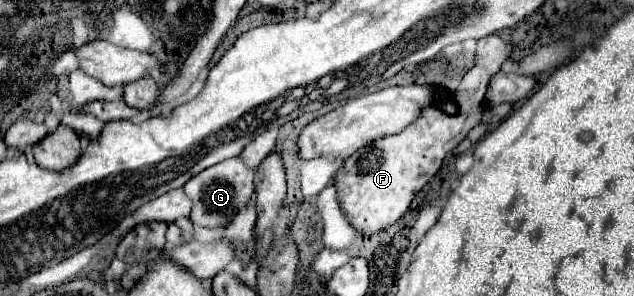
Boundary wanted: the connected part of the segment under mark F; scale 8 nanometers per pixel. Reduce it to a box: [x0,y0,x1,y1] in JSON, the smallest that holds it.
[337,108,487,232]

